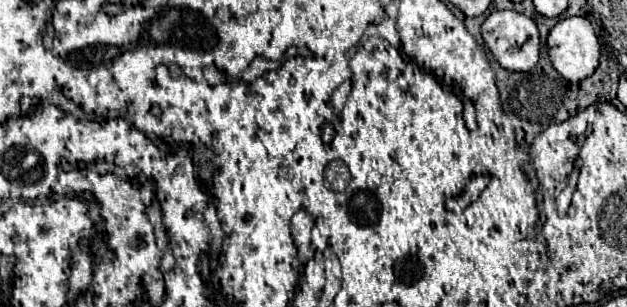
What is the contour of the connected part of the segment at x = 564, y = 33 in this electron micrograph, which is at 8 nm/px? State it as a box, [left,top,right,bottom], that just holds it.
[546,16,600,82]

